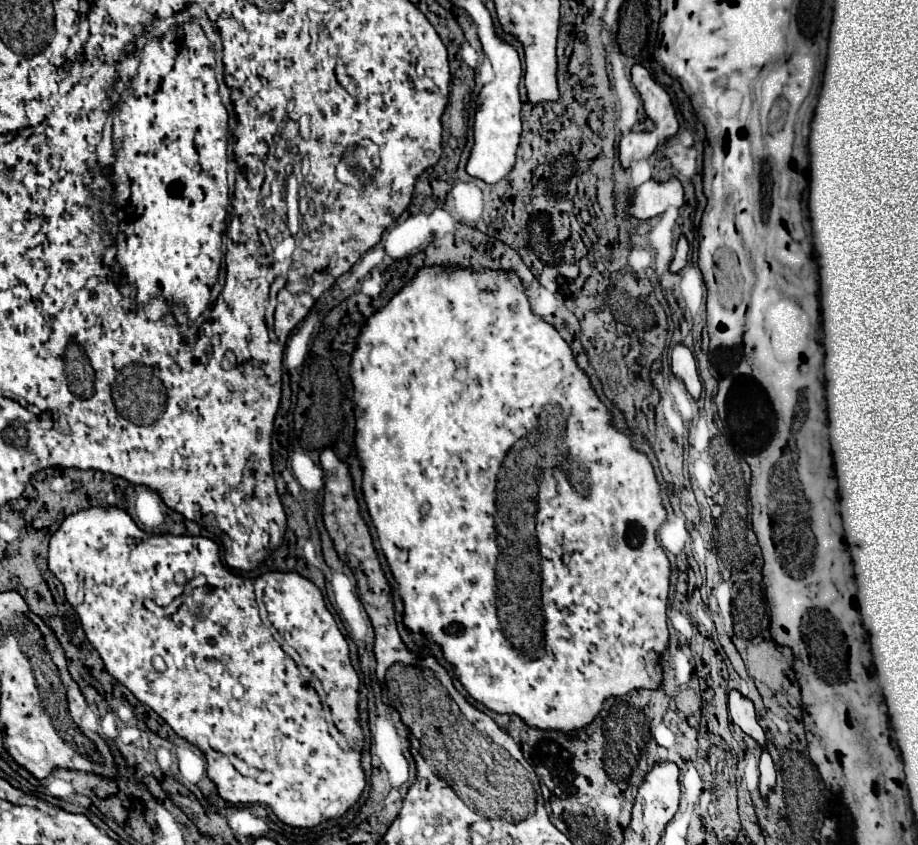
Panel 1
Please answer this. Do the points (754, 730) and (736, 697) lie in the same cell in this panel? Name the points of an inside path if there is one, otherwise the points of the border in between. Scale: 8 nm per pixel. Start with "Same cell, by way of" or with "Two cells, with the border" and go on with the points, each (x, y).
Same cell, by way of (749, 724)

